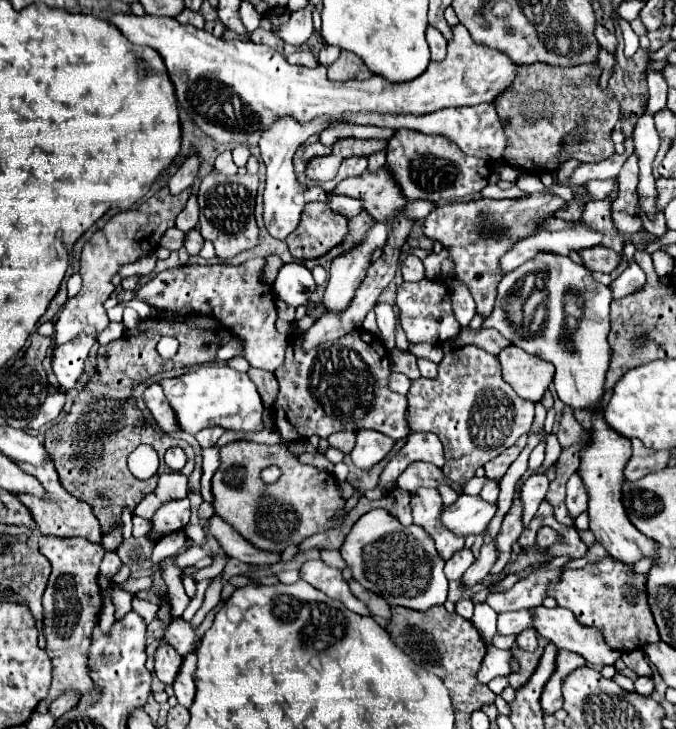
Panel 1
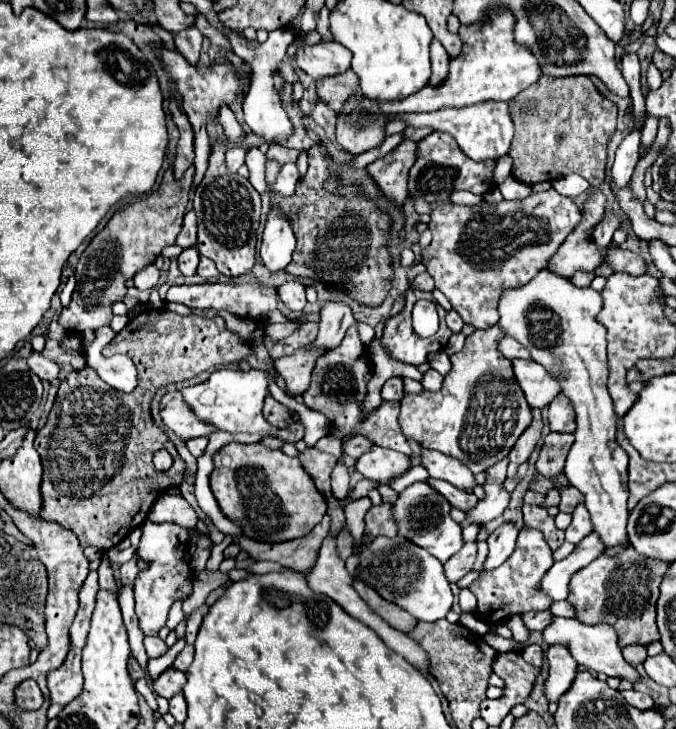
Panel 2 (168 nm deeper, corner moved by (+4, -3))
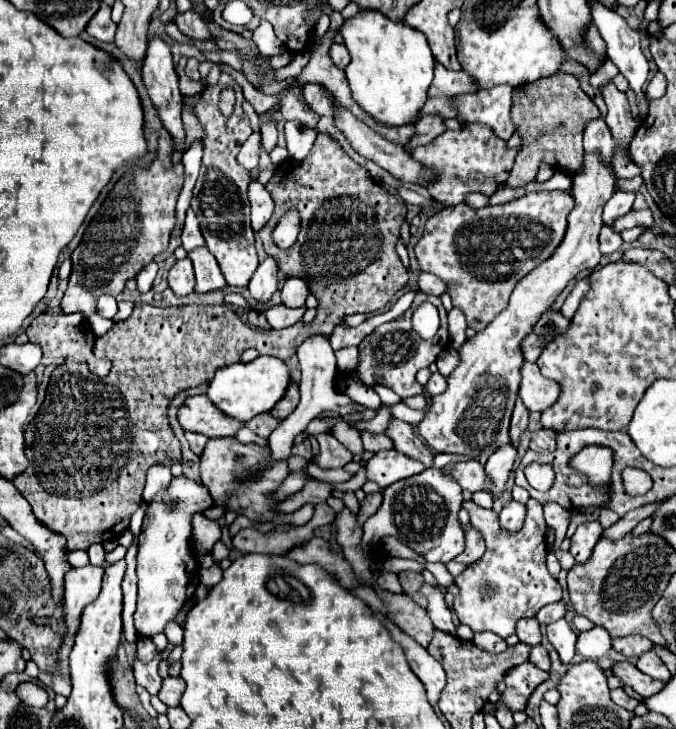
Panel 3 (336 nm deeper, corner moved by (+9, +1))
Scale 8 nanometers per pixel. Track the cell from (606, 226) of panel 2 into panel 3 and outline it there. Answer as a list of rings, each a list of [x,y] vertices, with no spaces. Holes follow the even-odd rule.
[[[614,192],[612,198],[608,200],[608,204],[604,206],[604,224],[614,222],[618,216],[630,212],[634,198],[636,198],[634,192]]]

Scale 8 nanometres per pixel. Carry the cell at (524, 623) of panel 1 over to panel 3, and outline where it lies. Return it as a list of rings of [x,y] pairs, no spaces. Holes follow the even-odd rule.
[[[564,600],[554,602],[554,604],[548,604],[548,606],[544,606],[536,614],[536,618],[538,618],[540,624],[550,624],[550,622],[556,622],[556,620],[560,620],[564,616],[566,616],[566,602]]]

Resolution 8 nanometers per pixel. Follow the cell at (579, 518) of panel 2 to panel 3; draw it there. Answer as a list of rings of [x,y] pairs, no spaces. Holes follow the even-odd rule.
[[[598,520],[594,522],[582,522],[574,536],[570,538],[572,546],[570,546],[570,554],[576,558],[578,564],[588,562],[588,558],[592,556],[592,550],[596,546],[596,542],[600,540],[600,532],[604,532],[604,528],[600,526]]]

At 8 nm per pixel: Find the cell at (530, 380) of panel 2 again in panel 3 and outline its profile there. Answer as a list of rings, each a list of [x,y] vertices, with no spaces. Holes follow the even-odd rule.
[[[524,362],[520,398],[530,412],[544,412],[560,398],[560,384],[544,378],[536,364]]]

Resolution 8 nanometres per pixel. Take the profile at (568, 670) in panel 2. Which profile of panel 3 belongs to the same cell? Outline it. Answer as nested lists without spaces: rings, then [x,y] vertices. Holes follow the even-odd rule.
[[[562,618],[548,624],[548,640],[560,654],[562,664],[570,664],[576,654],[576,630],[570,626],[570,622]]]

